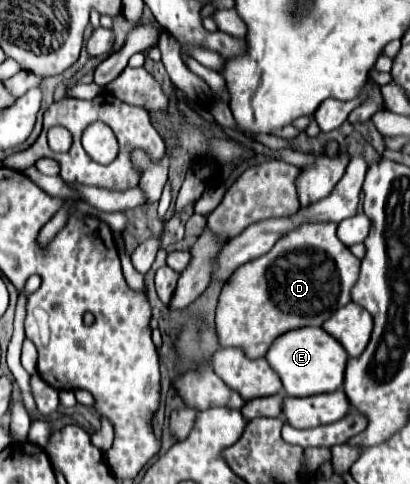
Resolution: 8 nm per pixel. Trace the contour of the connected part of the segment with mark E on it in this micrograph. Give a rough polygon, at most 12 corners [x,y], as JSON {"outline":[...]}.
{"outline":[[324,329],[278,337],[266,361],[290,397],[342,387],[348,353]]}

